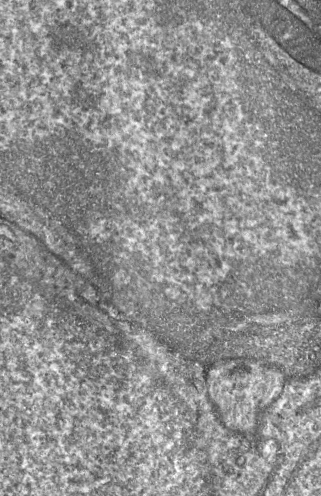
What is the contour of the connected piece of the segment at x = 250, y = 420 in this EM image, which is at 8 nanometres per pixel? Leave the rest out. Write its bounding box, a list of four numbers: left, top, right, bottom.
[206,358,286,435]

